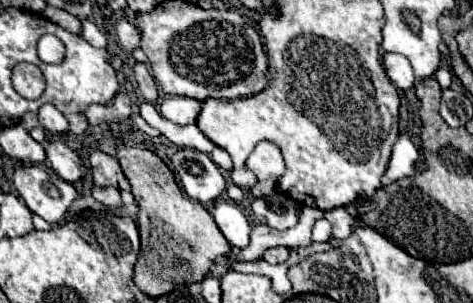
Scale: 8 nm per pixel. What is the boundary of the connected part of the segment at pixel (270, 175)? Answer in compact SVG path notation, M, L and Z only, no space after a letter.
M261 141L247 159L247 167L257 175L259 183L251 189L253 197L263 197L273 193L275 181L285 173L285 161L277 145Z

